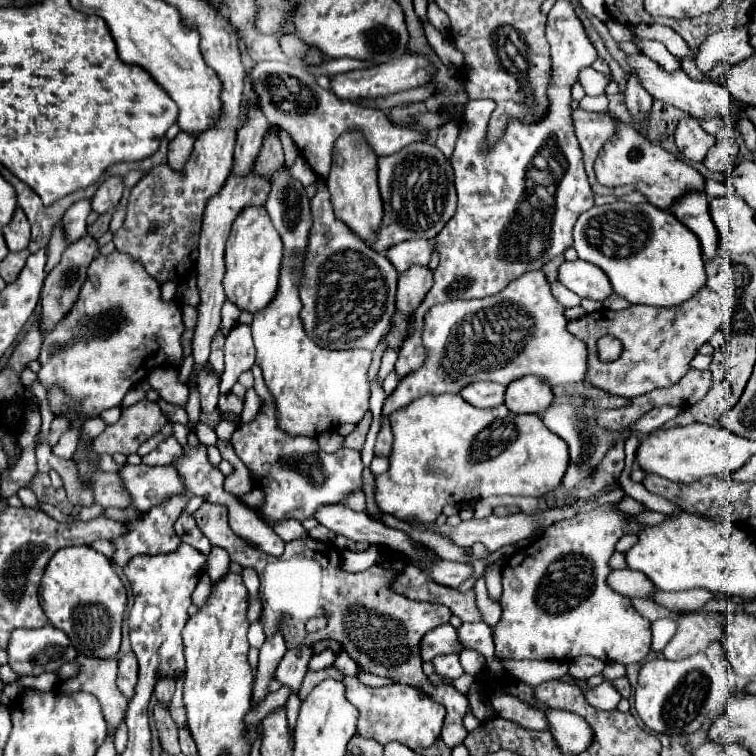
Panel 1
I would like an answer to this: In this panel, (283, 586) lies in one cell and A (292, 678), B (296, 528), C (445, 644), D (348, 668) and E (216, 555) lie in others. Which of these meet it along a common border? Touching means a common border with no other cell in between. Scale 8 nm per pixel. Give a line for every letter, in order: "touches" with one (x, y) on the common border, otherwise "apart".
A: touches (299, 645)
B: touches (295, 538)
C: touches (424, 635)
D: touches (350, 656)
E: touches (223, 549)

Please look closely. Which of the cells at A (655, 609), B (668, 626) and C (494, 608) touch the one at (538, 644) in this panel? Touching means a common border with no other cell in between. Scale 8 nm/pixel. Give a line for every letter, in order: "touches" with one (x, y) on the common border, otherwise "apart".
A: touches (638, 611)
B: touches (651, 637)
C: touches (501, 613)

